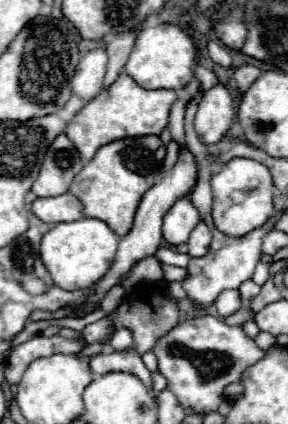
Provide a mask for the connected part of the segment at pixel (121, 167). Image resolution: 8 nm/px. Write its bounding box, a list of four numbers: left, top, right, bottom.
[70,136,166,236]

